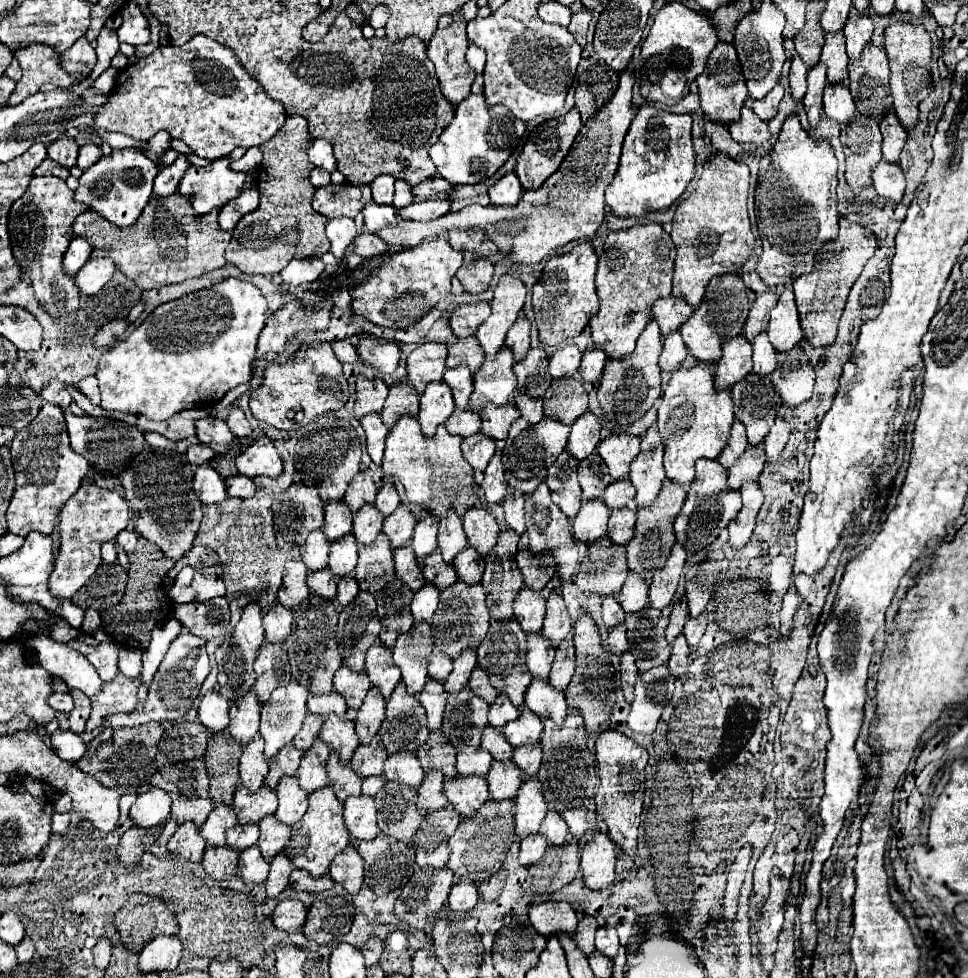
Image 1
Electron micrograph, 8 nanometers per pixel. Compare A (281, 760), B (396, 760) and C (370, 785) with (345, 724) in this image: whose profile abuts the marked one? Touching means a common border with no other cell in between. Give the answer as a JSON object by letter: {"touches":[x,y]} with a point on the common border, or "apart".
{"A":"apart","B":"apart","C":"apart"}

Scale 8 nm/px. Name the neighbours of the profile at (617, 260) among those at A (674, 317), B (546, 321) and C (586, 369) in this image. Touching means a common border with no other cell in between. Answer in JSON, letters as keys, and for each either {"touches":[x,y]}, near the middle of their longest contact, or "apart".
{"A":{"touches":[654,302]},"B":{"touches":[595,290]},"C":{"touches":[602,351]}}

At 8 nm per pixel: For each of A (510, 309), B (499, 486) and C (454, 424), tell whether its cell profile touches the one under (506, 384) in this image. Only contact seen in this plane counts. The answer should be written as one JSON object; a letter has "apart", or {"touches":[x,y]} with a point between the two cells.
{"A":{"touches":[495,355]},"B":"apart","C":{"touches":[473,411]}}

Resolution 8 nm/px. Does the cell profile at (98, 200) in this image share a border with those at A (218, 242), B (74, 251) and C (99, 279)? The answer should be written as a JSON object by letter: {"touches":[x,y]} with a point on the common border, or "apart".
{"A":{"touches":[116,224]},"B":"apart","C":"apart"}

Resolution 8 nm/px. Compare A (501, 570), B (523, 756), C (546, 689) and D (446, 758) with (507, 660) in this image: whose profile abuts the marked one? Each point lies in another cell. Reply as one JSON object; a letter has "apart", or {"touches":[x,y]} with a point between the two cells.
{"A":{"touches":[501,620]},"B":"apart","C":{"touches":[525,692]},"D":"apart"}

